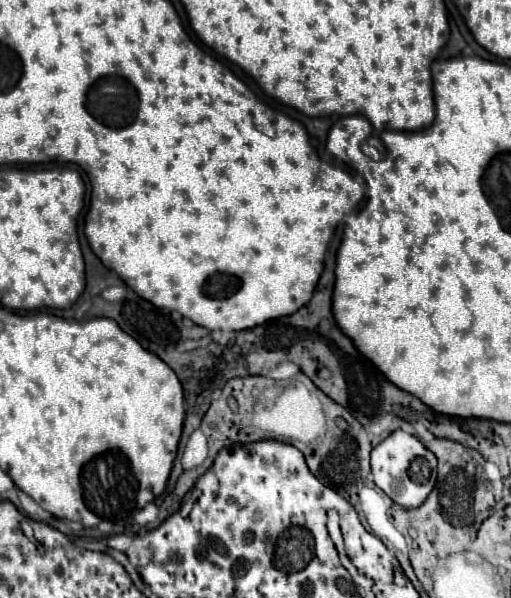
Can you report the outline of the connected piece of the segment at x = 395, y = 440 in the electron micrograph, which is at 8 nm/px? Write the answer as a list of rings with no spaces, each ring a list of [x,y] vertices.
[[[397,429],[371,451],[371,473],[375,485],[383,489],[393,503],[401,505],[403,509],[417,509],[435,487],[437,459],[429,449],[423,447],[419,439]]]

